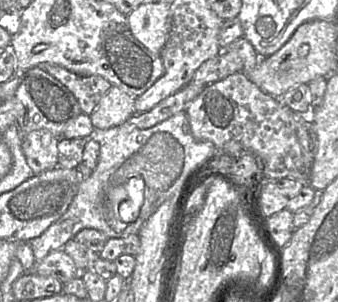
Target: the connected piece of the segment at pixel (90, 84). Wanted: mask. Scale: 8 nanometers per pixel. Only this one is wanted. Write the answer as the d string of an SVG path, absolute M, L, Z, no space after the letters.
M38 65L66 86L77 99L82 113L91 115L112 84L98 75L82 76L58 65Z

